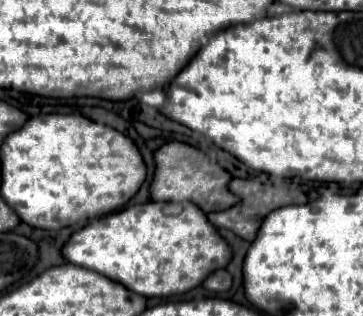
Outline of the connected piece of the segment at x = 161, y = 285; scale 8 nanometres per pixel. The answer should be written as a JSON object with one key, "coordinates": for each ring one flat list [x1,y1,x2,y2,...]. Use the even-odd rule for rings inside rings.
{"coordinates":[[144,203,92,219,70,237,64,257,144,297,170,297,202,285,210,273,224,269,232,259,232,247,198,205,184,203,180,213,166,215,164,203]]}

